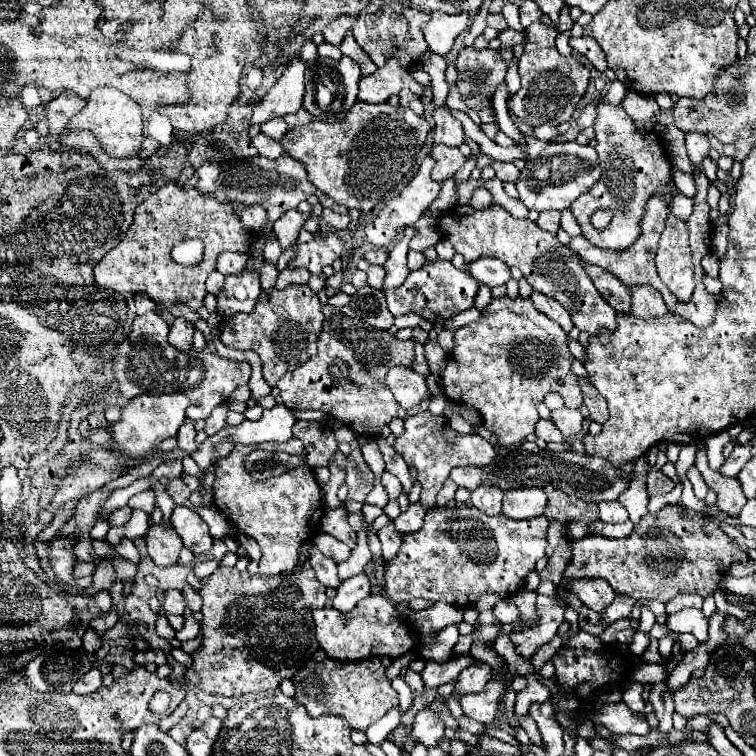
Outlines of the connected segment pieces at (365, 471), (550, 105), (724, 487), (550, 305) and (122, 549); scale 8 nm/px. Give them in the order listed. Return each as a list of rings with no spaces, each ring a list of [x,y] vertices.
[[[354,448],[350,456],[346,456],[346,486],[350,490],[346,501],[356,502],[364,502],[374,486],[374,474],[364,462],[358,448]]]
[[[542,22],[530,24],[526,30],[528,44],[524,48],[524,54],[520,56],[518,72],[520,72],[520,90],[508,98],[508,110],[512,116],[516,116],[520,122],[536,128],[546,122],[550,124],[564,124],[570,120],[572,112],[576,110],[576,104],[584,96],[590,80],[590,70],[578,62],[574,56],[564,58],[558,54],[554,38],[558,36],[558,30],[554,26],[546,26]]]
[[[706,470],[706,472],[700,472],[704,482],[708,484],[710,490],[718,492],[718,500],[716,500],[716,506],[724,512],[728,512],[730,516],[738,518],[740,516],[740,510],[742,506],[746,504],[746,496],[740,488],[740,482],[738,478],[726,478],[722,476],[720,472],[712,472],[712,470]]]
[[[532,292],[530,300],[532,300],[532,304],[534,304],[536,310],[540,310],[542,314],[546,314],[550,320],[558,322],[566,332],[570,332],[570,330],[574,328],[574,324],[572,324],[572,320],[570,320],[570,314],[568,314],[554,298],[544,296],[544,294],[540,294],[540,292]]]
[[[122,540],[122,542],[116,546],[116,552],[118,552],[122,558],[126,558],[128,562],[132,562],[132,564],[138,564],[138,562],[140,562],[140,552],[138,552],[138,548],[134,546],[134,542],[130,542],[130,540]]]

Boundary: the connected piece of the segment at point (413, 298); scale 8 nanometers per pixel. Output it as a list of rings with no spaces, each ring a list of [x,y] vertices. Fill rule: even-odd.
[[[434,260],[426,262],[420,270],[410,272],[408,278],[398,286],[394,292],[386,290],[386,300],[388,300],[388,310],[394,316],[402,316],[408,312],[414,312],[430,322],[444,322],[452,314],[468,310],[474,304],[474,296],[478,292],[478,282],[464,270],[458,270],[452,266],[448,260]]]

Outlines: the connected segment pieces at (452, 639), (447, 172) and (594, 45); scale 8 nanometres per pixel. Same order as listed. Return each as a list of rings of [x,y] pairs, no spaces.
[[[452,624],[438,632],[438,636],[422,636],[420,654],[423,658],[436,662],[448,661],[452,654],[452,646],[458,642],[459,629]]]
[[[434,144],[430,154],[436,160],[436,166],[432,170],[432,178],[436,182],[444,182],[444,180],[452,178],[456,174],[456,170],[462,168],[462,164],[468,160],[458,148],[448,148],[442,144]]]
[[[592,36],[570,38],[570,46],[572,46],[576,52],[584,54],[584,56],[594,64],[596,70],[600,70],[600,72],[606,70],[606,58],[604,58],[604,52],[602,52],[602,48],[598,46],[598,42],[596,42]]]

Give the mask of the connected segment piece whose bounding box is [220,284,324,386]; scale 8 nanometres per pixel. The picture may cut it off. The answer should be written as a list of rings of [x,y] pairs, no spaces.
[[[290,284],[284,290],[262,292],[254,312],[234,314],[220,328],[222,344],[238,350],[254,350],[262,358],[262,372],[270,386],[316,354],[316,338],[322,330],[324,314],[320,312],[320,300],[304,284]]]

